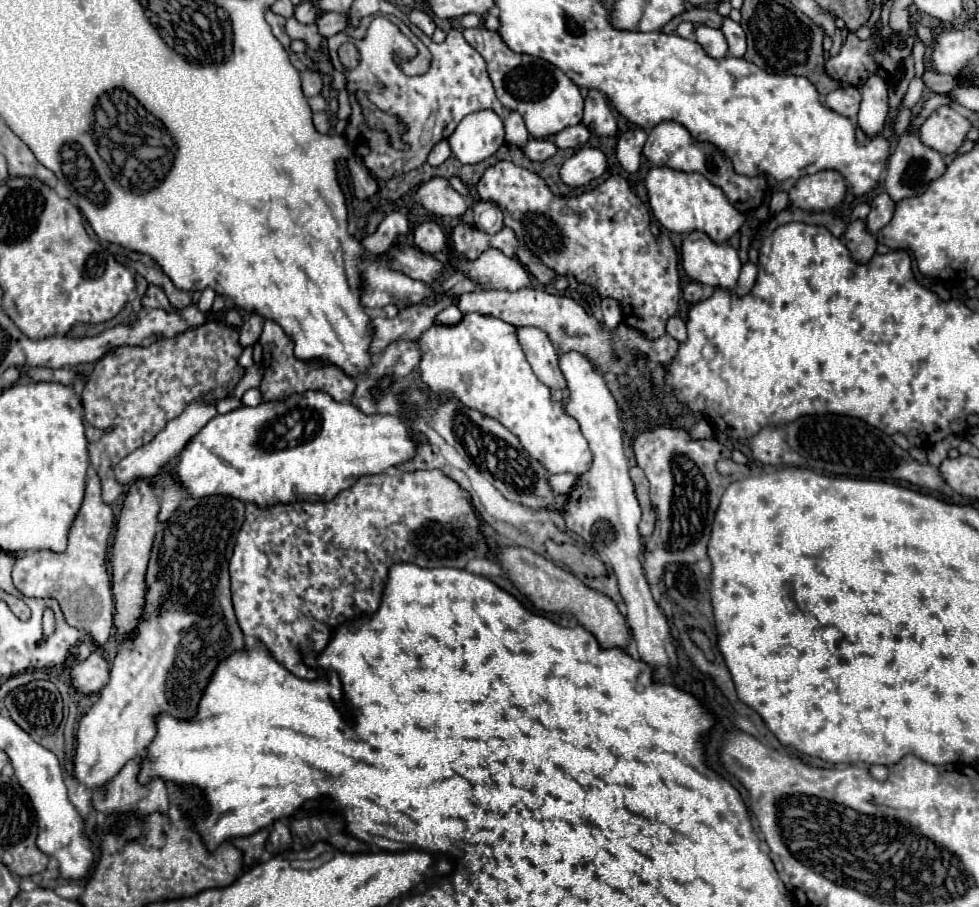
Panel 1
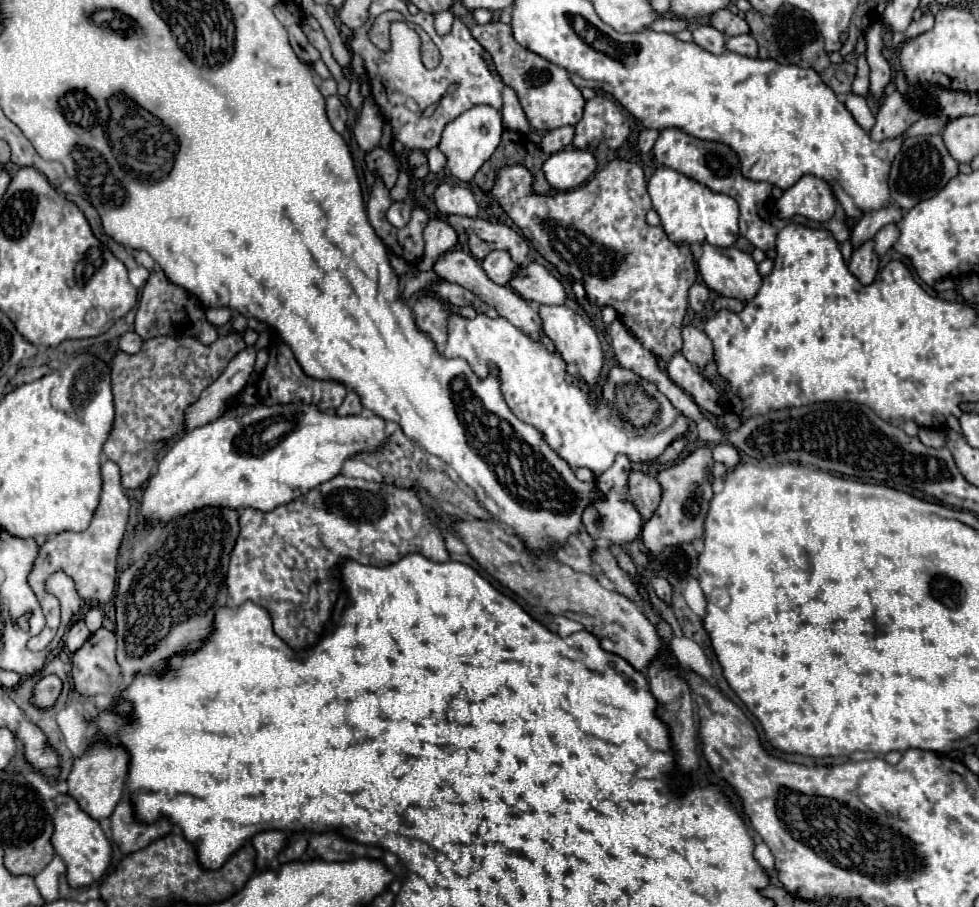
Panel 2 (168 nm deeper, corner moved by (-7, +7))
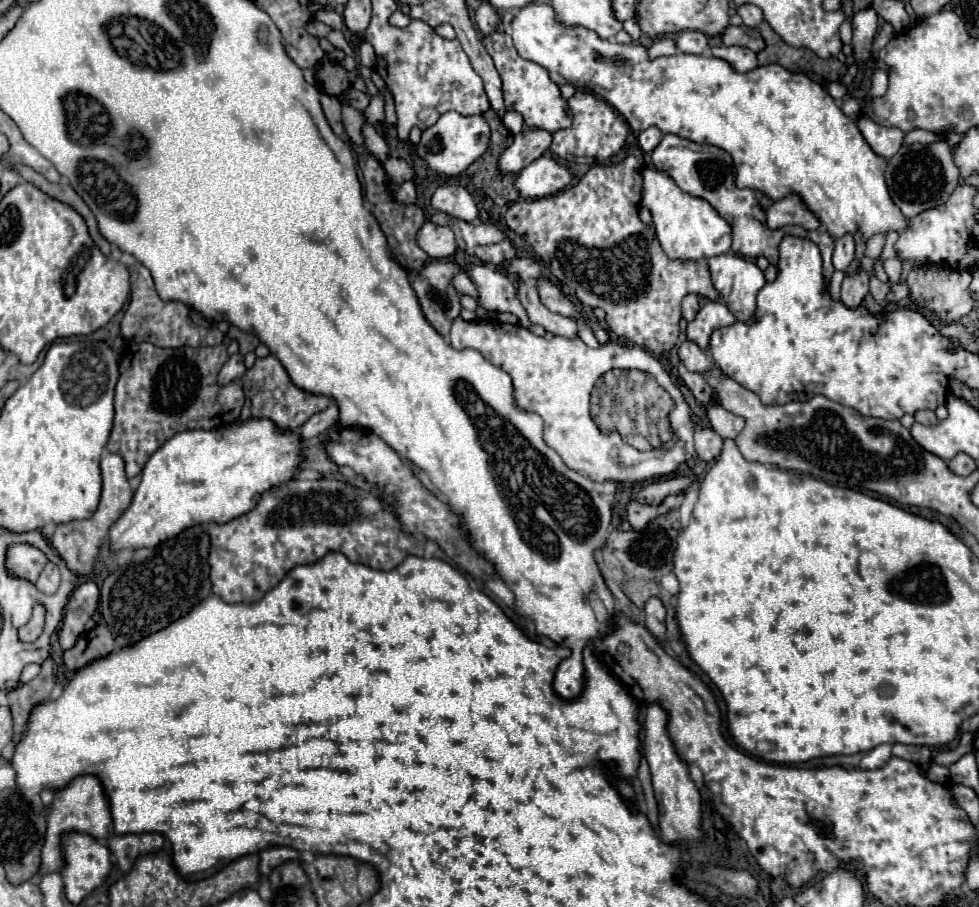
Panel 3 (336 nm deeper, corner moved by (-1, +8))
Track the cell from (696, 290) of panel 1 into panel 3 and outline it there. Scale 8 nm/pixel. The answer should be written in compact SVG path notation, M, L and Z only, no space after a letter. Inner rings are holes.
M696 293L686 295L686 297L684 297L684 301L682 301L682 317L684 317L686 321L692 321L692 319L694 319L694 315L698 313L698 309L700 309L698 295L696 295Z

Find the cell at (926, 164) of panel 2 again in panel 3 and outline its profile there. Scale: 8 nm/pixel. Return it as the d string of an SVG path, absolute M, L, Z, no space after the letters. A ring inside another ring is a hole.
M938 135L938 141L922 145L922 143L910 143L902 145L900 151L888 159L886 169L886 185L890 191L892 201L900 207L906 219L946 203L948 195L958 185L960 171L952 161L952 151L944 139L944 135Z

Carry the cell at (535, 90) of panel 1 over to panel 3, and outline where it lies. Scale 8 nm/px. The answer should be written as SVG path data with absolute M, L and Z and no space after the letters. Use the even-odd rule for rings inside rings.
M494 31L490 35L484 35L482 43L484 43L488 55L494 59L494 65L502 77L504 103L506 103L508 111L518 111L524 117L524 123L528 127L546 129L550 133L572 125L572 119L568 115L568 101L562 97L560 87L548 77L544 67L516 55L516 49L512 45L510 35L506 35L502 31Z

